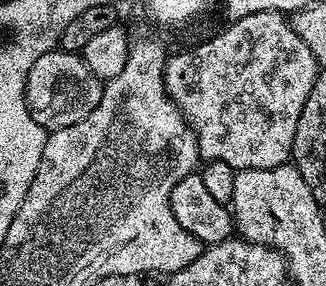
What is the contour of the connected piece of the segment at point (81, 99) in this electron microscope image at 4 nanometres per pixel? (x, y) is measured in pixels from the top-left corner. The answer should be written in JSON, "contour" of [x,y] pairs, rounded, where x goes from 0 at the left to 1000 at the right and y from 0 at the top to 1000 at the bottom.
{"contour":[[[193,175],[129,189],[129,203],[117,203],[104,231],[92,231],[92,259],[74,304],[74,339],[104,427],[117,427],[117,441],[141,455],[252,427],[252,413],[264,413],[264,399],[276,399],[301,371],[316,325],[319,294],[285,259],[276,231],[264,231],[255,192]]]}

